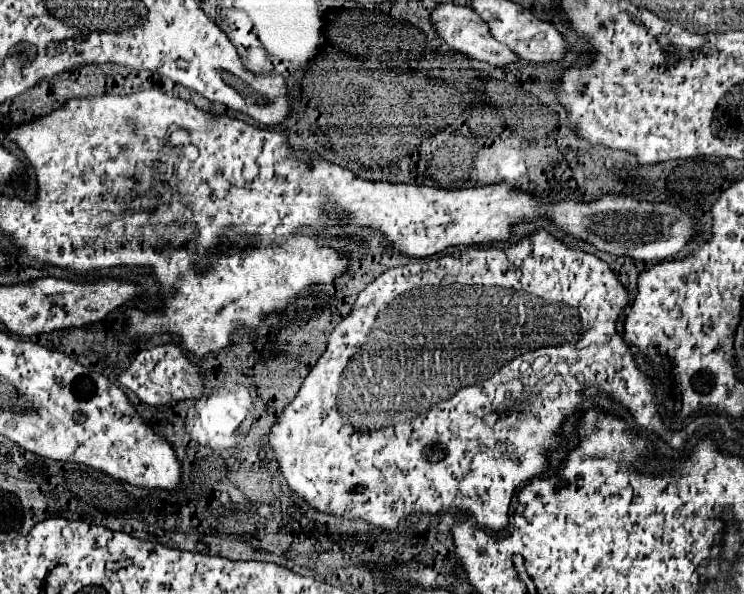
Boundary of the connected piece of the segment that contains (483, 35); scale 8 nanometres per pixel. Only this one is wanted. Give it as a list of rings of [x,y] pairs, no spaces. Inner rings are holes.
[[[441,3],[433,9],[431,17],[433,17],[433,25],[435,25],[437,33],[445,39],[445,43],[449,43],[459,53],[463,53],[471,59],[477,59],[477,61],[487,61],[493,67],[509,67],[519,61],[517,53],[513,53],[509,47],[505,47],[505,43],[499,43],[497,39],[493,39],[489,25],[471,7]]]

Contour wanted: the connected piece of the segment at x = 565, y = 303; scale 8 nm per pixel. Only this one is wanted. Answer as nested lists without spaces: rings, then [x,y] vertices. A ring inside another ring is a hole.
[[[539,229],[535,235],[523,239],[517,245],[507,247],[507,249],[455,251],[455,253],[445,255],[435,261],[413,261],[403,267],[387,269],[383,275],[379,275],[373,283],[369,283],[359,293],[355,309],[351,311],[349,317],[345,317],[335,327],[335,331],[329,337],[327,351],[321,355],[317,365],[311,369],[311,373],[303,381],[293,403],[285,409],[285,413],[273,425],[269,443],[271,443],[273,451],[277,453],[281,473],[287,479],[289,487],[299,497],[303,497],[313,509],[323,511],[323,513],[333,513],[337,517],[345,517],[345,519],[361,517],[363,521],[369,521],[377,527],[395,529],[399,525],[399,521],[405,521],[405,517],[413,515],[415,511],[435,517],[439,509],[457,507],[457,509],[469,511],[475,517],[475,521],[479,523],[479,527],[485,525],[493,531],[499,531],[499,529],[507,527],[507,521],[509,521],[507,511],[509,511],[513,491],[523,481],[529,481],[529,479],[541,475],[547,469],[547,453],[557,451],[559,445],[563,443],[563,439],[557,435],[557,431],[559,431],[561,423],[569,415],[575,413],[577,405],[581,405],[583,391],[609,393],[617,403],[625,405],[631,411],[637,425],[661,435],[671,447],[683,449],[683,445],[692,431],[671,430],[663,425],[661,415],[657,411],[657,403],[655,403],[653,381],[635,365],[635,357],[633,357],[629,345],[623,341],[623,337],[615,329],[615,323],[627,305],[629,305],[629,293],[605,261],[601,261],[599,257],[595,257],[591,253],[565,247],[561,241],[553,239],[545,229]],[[537,357],[545,357],[547,359],[545,373],[555,375],[555,395],[533,395],[533,399],[531,399],[531,397],[525,397],[527,385],[519,385],[519,379],[527,377],[527,381],[529,381],[529,371],[521,373],[521,365],[523,363],[533,365],[533,361]],[[509,381],[515,383],[513,393],[507,389],[501,389],[501,385],[509,383]],[[492,405],[503,405],[503,409],[501,409],[503,415],[499,415],[497,411],[491,413]]]

